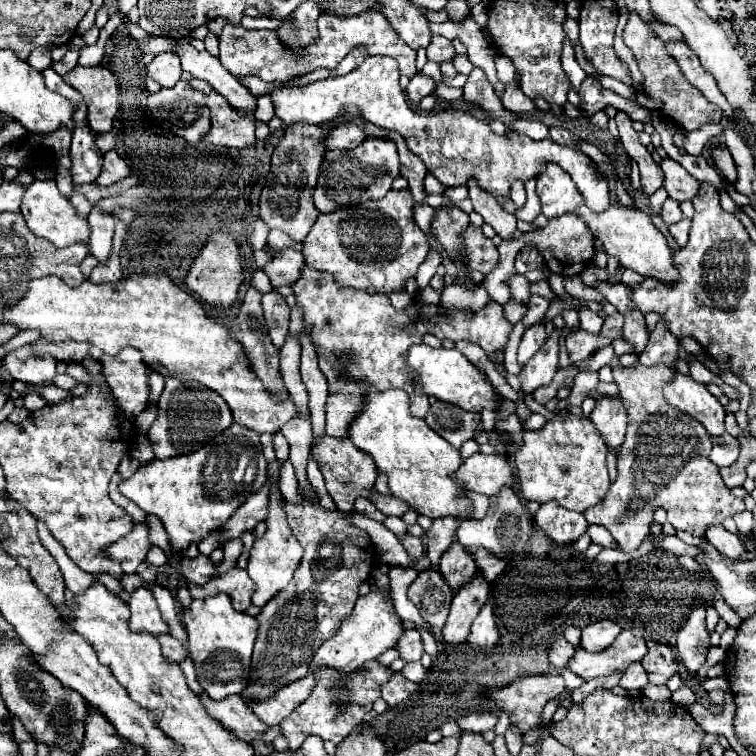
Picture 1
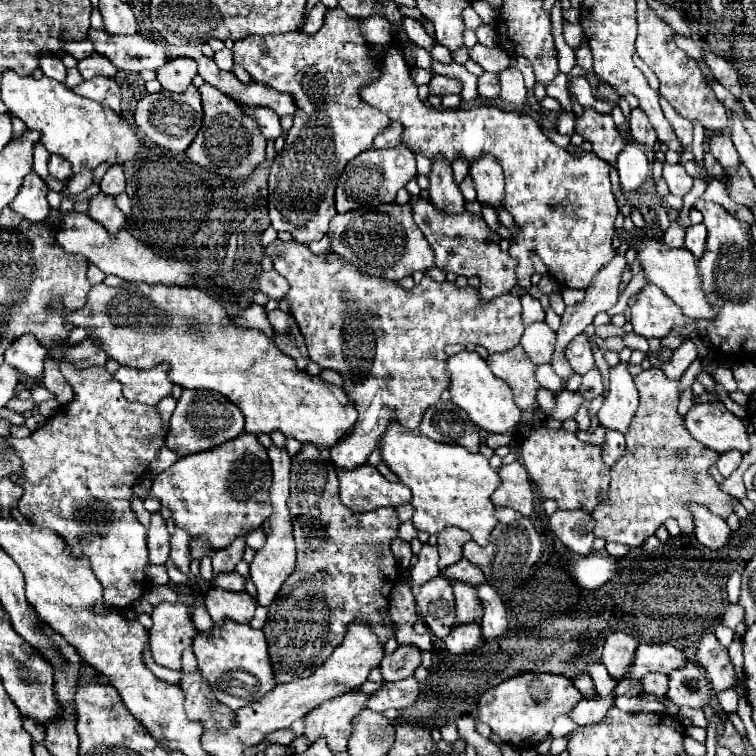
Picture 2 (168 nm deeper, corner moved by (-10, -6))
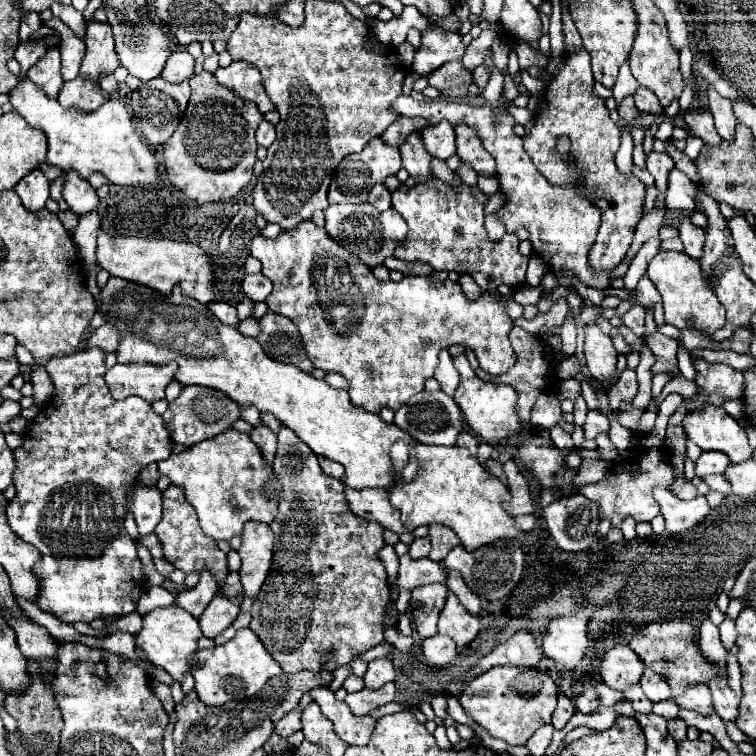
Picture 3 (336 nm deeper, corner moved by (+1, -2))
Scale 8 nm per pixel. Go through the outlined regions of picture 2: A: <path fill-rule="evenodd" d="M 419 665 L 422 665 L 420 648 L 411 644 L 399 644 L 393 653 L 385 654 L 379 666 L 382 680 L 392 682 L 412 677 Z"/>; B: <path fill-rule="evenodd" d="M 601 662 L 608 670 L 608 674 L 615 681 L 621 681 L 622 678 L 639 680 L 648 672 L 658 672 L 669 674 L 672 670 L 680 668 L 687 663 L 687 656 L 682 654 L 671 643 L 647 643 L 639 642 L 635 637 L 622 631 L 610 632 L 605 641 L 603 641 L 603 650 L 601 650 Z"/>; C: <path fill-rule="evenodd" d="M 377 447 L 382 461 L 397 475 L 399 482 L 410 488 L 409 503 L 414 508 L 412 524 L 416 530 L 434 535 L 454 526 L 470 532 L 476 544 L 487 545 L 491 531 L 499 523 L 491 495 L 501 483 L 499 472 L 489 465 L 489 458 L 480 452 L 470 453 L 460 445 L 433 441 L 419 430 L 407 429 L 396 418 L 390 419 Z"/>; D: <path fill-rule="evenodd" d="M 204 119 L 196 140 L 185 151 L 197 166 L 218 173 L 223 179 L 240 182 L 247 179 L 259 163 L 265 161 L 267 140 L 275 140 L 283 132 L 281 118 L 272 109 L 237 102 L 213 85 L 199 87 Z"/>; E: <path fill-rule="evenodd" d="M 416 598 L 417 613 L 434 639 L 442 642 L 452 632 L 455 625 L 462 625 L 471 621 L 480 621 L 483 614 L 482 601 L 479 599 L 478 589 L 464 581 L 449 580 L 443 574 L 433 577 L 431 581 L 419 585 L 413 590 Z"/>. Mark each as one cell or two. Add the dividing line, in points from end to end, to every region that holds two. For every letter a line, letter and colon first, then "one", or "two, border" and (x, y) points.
A: one
B: two, border (639, 642), (626, 667), (625, 677)
C: one
D: two, border (237, 102), (239, 108), (256, 123), (259, 132), (267, 139)
E: two, border (450, 580), (455, 604), (455, 624)

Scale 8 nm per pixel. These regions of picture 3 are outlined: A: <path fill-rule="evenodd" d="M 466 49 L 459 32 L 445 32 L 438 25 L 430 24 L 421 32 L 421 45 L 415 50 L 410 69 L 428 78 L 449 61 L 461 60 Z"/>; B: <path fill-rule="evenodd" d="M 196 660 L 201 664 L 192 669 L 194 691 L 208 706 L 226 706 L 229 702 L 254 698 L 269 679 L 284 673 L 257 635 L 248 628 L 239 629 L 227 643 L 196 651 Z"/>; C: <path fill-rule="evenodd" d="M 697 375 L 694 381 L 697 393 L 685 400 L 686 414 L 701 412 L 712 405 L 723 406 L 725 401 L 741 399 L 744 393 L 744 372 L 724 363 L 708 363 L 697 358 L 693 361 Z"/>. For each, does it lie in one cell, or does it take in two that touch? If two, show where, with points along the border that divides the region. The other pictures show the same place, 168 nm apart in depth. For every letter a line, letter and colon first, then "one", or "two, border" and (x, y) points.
A: one
B: one
C: one

